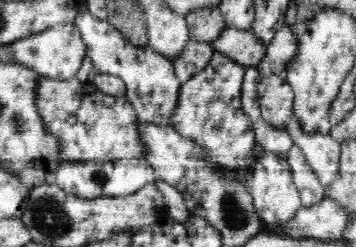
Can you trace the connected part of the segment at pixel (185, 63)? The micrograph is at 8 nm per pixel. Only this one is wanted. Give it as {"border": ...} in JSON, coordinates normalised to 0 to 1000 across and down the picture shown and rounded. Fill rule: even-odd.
{"border":[[[545,154],[531,158],[514,215],[483,251],[492,308],[508,336],[520,336],[587,263],[598,215],[604,206],[596,198],[596,178],[553,170]]]}

